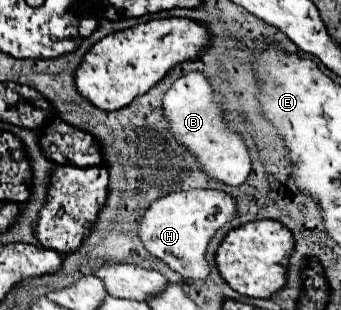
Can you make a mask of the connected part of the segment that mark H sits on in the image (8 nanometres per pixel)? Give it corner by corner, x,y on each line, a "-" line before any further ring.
190,189
172,191
156,199
140,217
138,237
144,249
162,259
170,269
180,273
184,279
206,279
210,267
206,263
206,247
214,233
236,215
236,201
224,191
212,189

